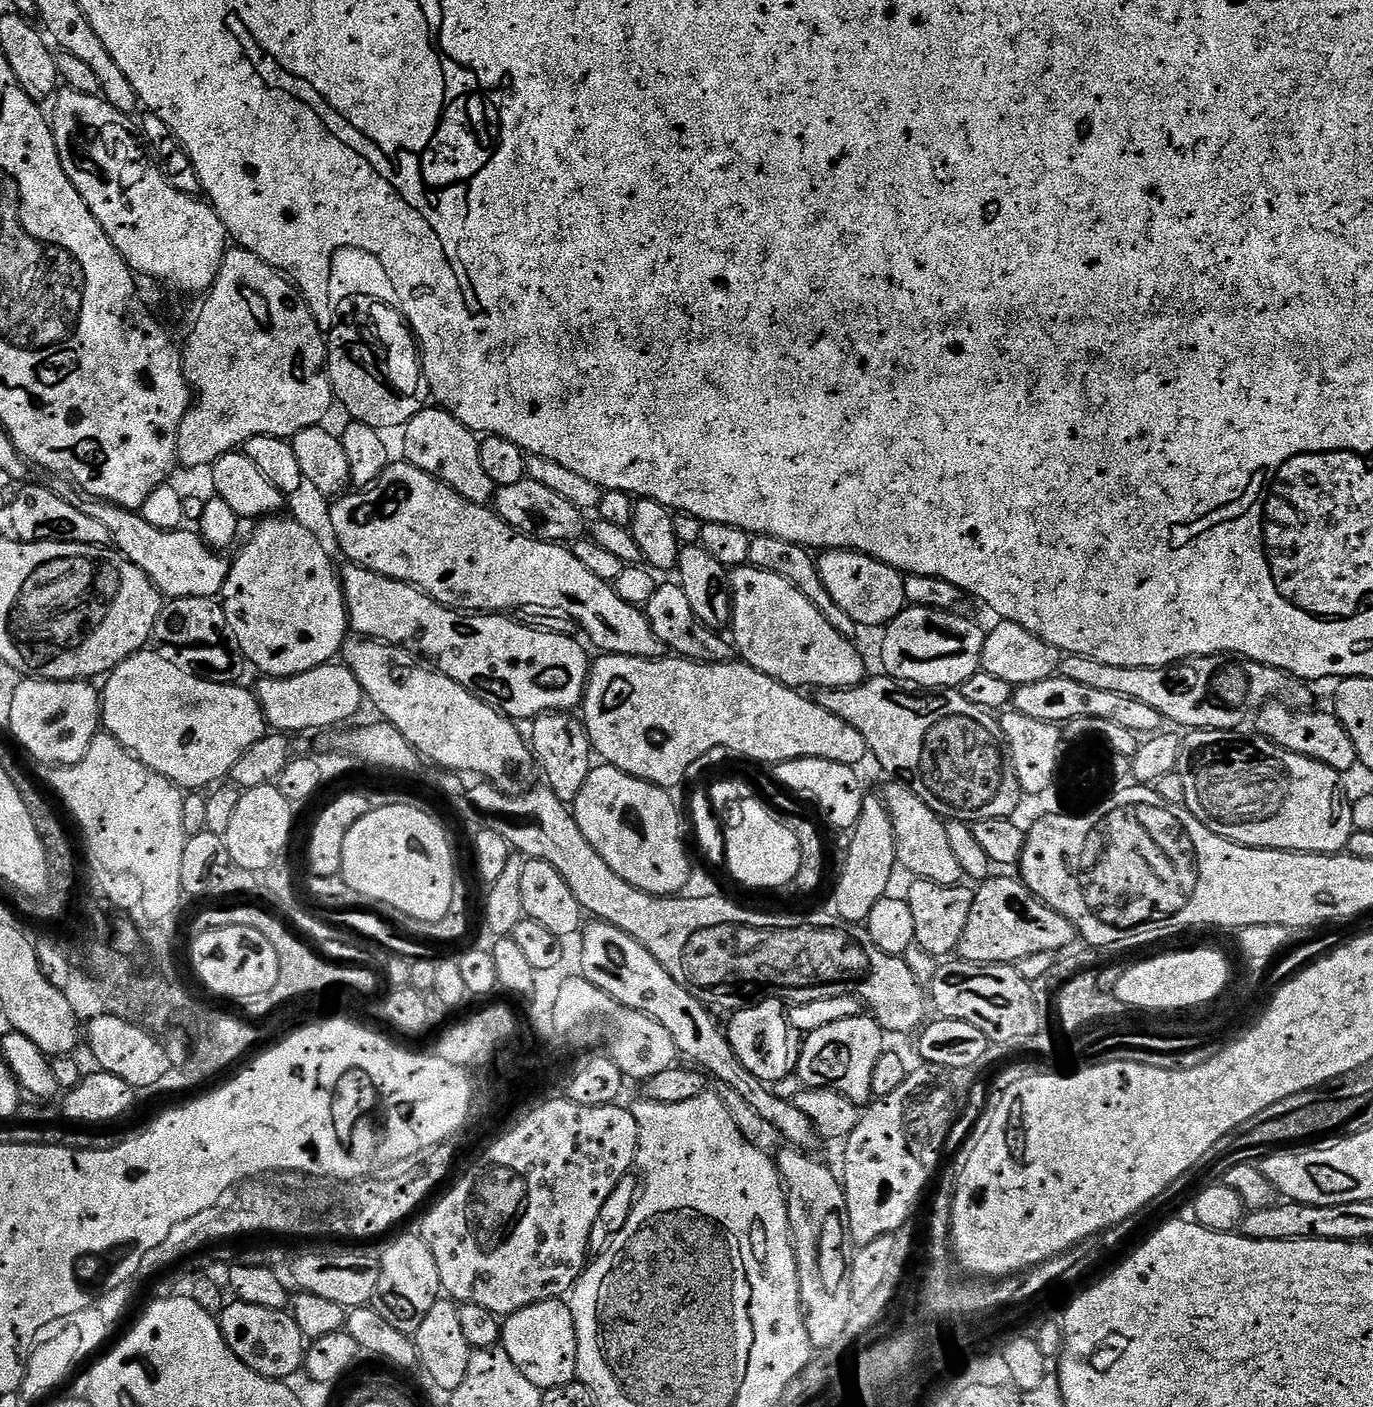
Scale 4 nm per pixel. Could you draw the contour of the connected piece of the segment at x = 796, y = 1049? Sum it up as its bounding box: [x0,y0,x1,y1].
[726,1000,802,1086]

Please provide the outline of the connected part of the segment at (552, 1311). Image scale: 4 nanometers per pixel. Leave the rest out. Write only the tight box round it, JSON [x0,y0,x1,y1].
[500,1299,578,1390]

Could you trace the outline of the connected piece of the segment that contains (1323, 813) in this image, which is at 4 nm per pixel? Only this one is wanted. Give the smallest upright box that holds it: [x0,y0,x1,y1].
[1183,734,1354,856]

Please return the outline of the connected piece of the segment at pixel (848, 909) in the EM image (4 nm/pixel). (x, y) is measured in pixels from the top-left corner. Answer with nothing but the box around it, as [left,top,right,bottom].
[834,794,896,923]

